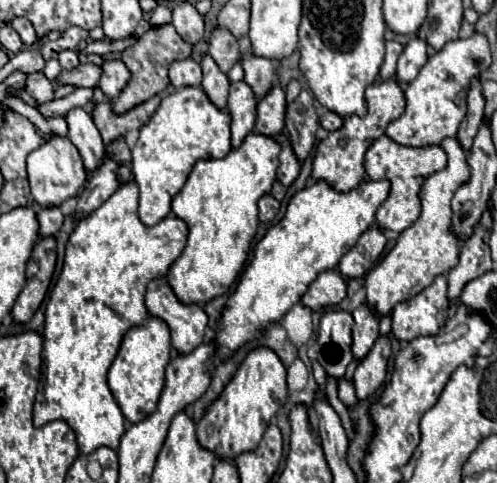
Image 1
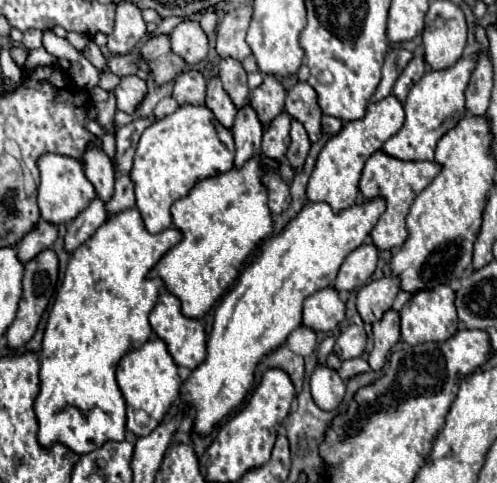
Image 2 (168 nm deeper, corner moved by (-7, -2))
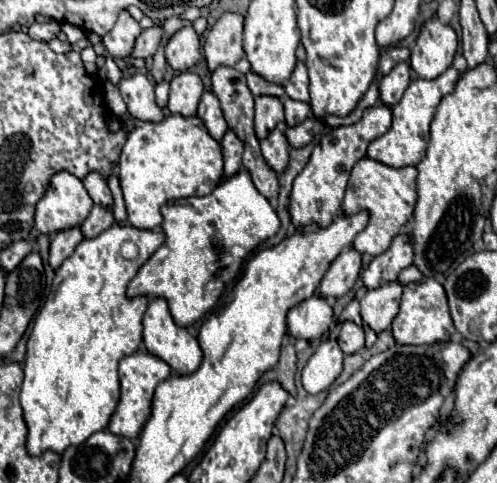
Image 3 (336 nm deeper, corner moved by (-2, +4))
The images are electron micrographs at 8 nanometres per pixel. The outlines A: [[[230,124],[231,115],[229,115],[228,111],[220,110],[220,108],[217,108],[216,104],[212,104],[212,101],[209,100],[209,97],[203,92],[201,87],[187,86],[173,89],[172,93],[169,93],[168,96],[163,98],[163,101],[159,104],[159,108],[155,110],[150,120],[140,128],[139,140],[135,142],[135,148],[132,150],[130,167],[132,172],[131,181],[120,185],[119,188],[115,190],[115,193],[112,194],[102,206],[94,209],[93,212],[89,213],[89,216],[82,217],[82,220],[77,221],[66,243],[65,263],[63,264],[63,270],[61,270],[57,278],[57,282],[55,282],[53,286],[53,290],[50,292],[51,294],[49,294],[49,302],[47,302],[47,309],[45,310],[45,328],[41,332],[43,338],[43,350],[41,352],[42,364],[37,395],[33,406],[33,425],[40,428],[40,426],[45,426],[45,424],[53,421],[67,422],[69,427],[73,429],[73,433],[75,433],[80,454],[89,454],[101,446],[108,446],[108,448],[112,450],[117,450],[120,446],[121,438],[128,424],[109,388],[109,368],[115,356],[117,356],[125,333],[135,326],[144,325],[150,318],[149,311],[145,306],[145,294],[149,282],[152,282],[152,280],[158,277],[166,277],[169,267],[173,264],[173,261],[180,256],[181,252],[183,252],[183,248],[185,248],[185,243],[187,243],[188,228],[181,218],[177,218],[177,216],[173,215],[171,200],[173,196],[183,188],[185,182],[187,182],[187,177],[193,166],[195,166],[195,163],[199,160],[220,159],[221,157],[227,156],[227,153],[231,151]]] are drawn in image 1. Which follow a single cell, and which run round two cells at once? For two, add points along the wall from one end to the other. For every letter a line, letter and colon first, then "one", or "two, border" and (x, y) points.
A: two, border (132, 178), (137, 186), (137, 215), (146, 225), (154, 225), (163, 217), (172, 213)

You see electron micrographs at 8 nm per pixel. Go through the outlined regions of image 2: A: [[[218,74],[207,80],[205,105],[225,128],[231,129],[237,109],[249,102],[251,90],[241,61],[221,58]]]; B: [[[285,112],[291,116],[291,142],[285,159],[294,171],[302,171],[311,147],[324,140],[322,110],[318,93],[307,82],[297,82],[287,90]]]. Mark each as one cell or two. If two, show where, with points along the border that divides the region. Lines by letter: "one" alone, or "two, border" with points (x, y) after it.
A: two, border (218, 74), (223, 89), (236, 109)
B: two, border (291, 119), (296, 119), (303, 126), (312, 145)

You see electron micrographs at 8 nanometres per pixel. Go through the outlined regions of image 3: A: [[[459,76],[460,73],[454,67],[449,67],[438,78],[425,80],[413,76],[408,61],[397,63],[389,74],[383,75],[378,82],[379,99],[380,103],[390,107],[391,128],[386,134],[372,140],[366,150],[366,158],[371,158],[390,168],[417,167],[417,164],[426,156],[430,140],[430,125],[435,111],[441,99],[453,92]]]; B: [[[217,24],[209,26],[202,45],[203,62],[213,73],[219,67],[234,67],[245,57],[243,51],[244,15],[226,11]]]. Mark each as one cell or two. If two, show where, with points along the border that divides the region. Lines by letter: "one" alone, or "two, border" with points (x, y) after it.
A: two, border (413, 76), (404, 89), (402, 96), (390, 107)
B: one

